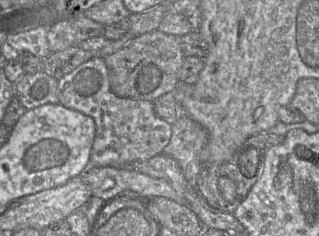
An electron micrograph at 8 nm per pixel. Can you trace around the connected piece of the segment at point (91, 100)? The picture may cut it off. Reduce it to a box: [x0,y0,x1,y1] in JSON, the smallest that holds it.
[58,56,172,168]

